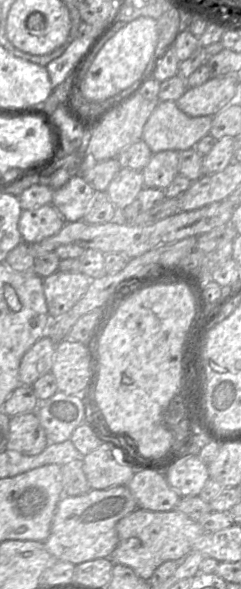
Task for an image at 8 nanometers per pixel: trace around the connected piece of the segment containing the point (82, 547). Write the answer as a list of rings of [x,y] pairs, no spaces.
[[[127,485],[91,489],[77,496],[63,496],[58,502],[49,537],[45,542],[38,543],[44,543],[55,560],[74,566],[97,558],[111,557],[118,544],[117,523],[137,508],[137,501]]]

